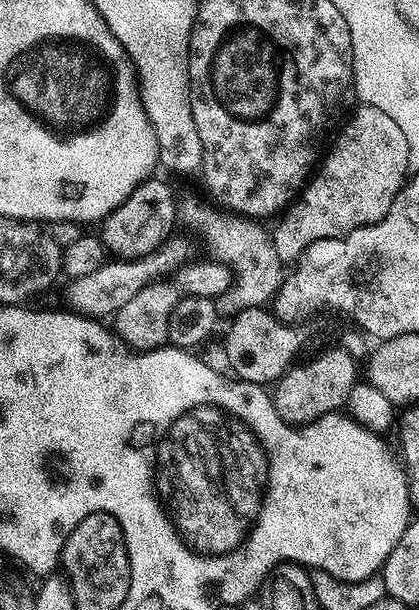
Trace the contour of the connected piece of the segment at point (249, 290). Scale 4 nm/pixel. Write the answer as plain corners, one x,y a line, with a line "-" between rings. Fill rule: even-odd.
181,202
179,220
189,229
198,232
208,250
219,262
226,264
234,274
234,285
220,295
216,310
220,317
232,318
247,308
268,305
284,282
285,264
277,256
270,231
262,223
242,215
220,210
207,203

